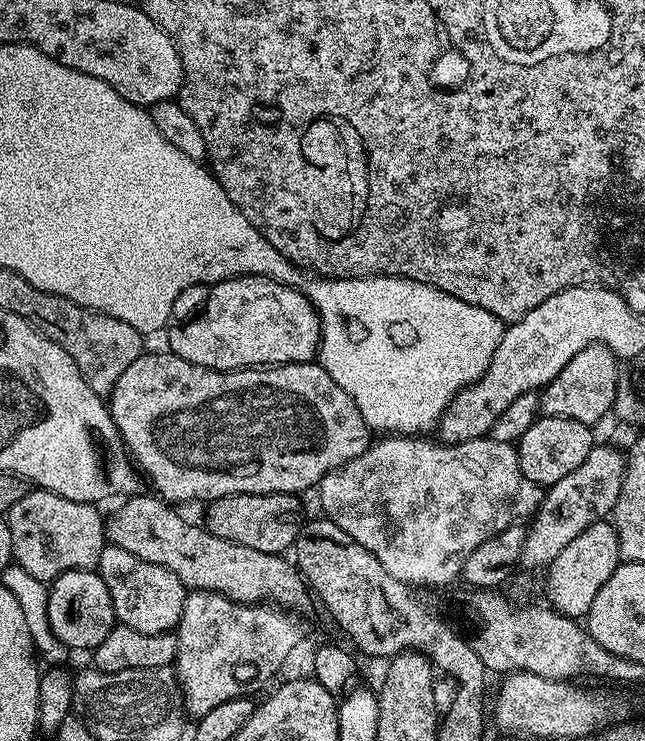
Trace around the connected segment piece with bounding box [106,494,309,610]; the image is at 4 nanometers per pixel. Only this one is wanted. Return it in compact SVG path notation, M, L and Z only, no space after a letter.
M155 494L140 495L129 495L123 501L125 504L112 517L107 517L108 544L134 554L142 562L170 570L188 590L220 592L240 604L271 601L273 605L288 610L297 610L307 602L309 593L306 591L306 581L291 559L275 552L250 550L250 546L218 538L207 527L200 525L199 528L183 520L176 513L179 511L161 497Z

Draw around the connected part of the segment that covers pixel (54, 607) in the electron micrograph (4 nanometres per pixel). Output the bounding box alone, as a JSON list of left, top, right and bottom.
[48,568,118,650]

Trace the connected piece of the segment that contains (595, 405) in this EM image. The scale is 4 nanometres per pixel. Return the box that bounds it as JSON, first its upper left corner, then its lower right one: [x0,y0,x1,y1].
[539,344,621,426]

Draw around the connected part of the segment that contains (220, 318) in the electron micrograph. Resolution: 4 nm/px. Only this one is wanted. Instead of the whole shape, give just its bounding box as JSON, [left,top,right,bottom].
[167,276,320,372]

